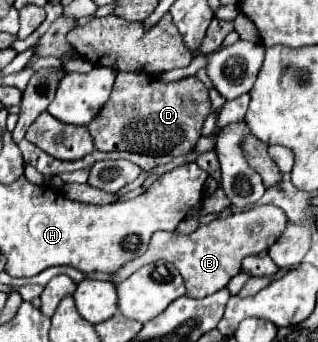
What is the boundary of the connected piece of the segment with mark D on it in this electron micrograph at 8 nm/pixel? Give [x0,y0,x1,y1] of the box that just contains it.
[88,73,210,155]

